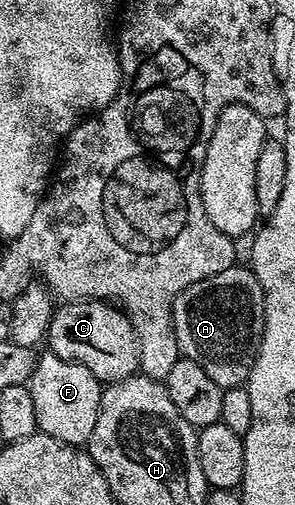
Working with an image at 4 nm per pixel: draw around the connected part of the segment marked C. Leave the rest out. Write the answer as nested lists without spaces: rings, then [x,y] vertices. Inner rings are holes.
[[[102,299],[67,301],[56,306],[45,340],[50,354],[71,363],[85,365],[100,384],[119,383],[136,374],[139,366],[139,338],[127,312]]]

